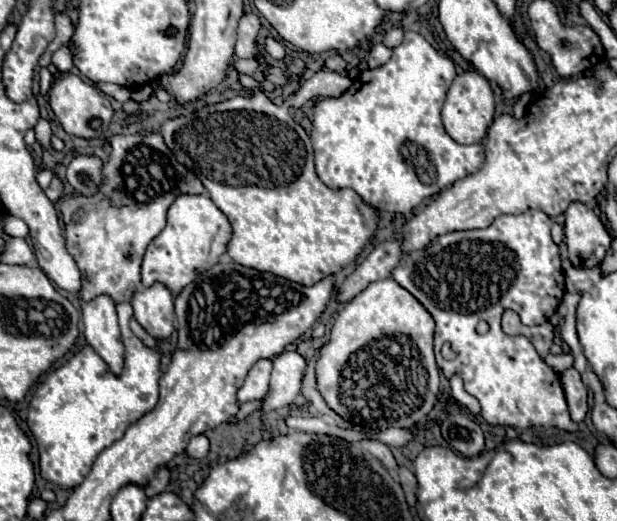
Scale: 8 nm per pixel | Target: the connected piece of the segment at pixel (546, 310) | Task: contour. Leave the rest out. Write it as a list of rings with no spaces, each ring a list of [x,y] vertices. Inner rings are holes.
[[[528,210],[518,216],[498,216],[490,228],[484,230],[464,230],[450,232],[434,238],[426,248],[410,252],[398,268],[394,268],[392,276],[398,284],[402,284],[408,292],[412,292],[422,306],[436,320],[436,336],[434,336],[434,352],[436,362],[450,378],[454,372],[460,372],[464,380],[464,390],[480,402],[482,418],[494,426],[512,426],[516,430],[530,426],[544,428],[560,428],[566,432],[578,432],[578,424],[570,418],[564,388],[560,382],[560,374],[550,368],[536,348],[524,336],[508,336],[500,326],[500,316],[504,310],[512,308],[520,314],[522,324],[534,326],[546,322],[558,308],[564,298],[564,272],[558,256],[558,246],[550,236],[552,220],[542,210]],[[478,320],[486,320],[490,330],[480,336],[476,332]],[[444,342],[450,342],[456,350],[454,360],[444,360],[440,348]]]

